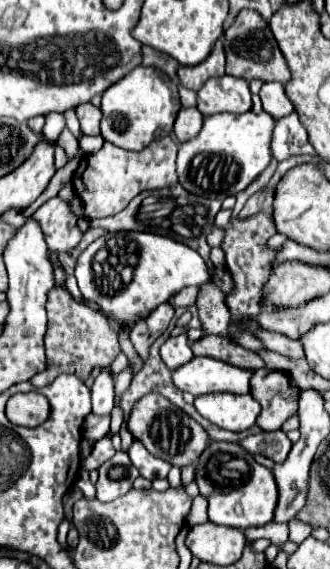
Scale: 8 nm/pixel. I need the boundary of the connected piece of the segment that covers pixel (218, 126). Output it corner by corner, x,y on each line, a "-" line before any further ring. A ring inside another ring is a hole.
254,96
254,106
244,114
224,112
204,118
200,136
180,144
178,150
178,178
182,188
216,200
242,192
272,160
274,124
276,120
264,112
258,96

